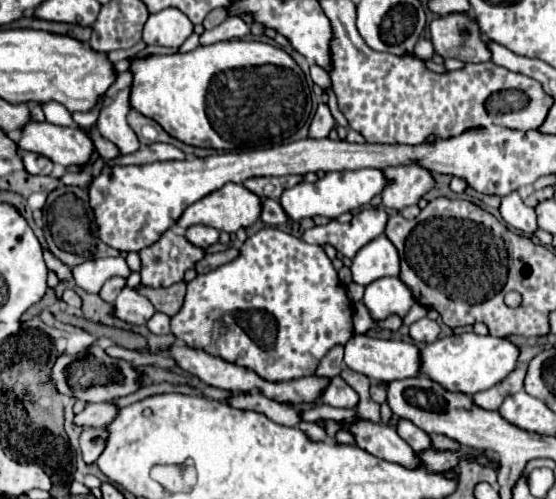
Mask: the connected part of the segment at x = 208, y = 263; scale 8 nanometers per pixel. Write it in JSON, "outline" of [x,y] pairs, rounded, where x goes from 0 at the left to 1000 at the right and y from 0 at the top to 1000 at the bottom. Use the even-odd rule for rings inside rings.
{"outline":[[[415,495],[415,499],[394,503],[394,507],[376,507],[376,511],[369,511],[369,519],[365,519],[365,523],[358,523],[358,527],[354,527],[351,543],[354,543],[358,551],[376,547],[376,543],[390,539],[394,531],[415,527],[423,515],[430,515],[430,499],[426,499],[426,495]]]}

